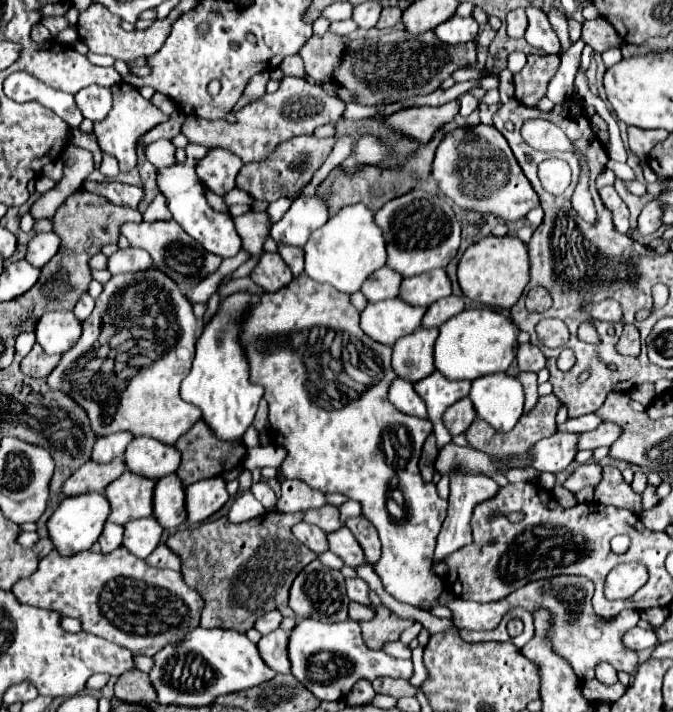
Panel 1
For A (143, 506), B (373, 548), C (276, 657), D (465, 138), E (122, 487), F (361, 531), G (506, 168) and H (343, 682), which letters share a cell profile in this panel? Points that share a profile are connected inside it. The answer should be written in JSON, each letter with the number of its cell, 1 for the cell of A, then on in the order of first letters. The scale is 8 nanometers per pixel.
{"A":1,"B":2,"C":3,"D":4,"E":1,"F":2,"G":4,"H":5}

